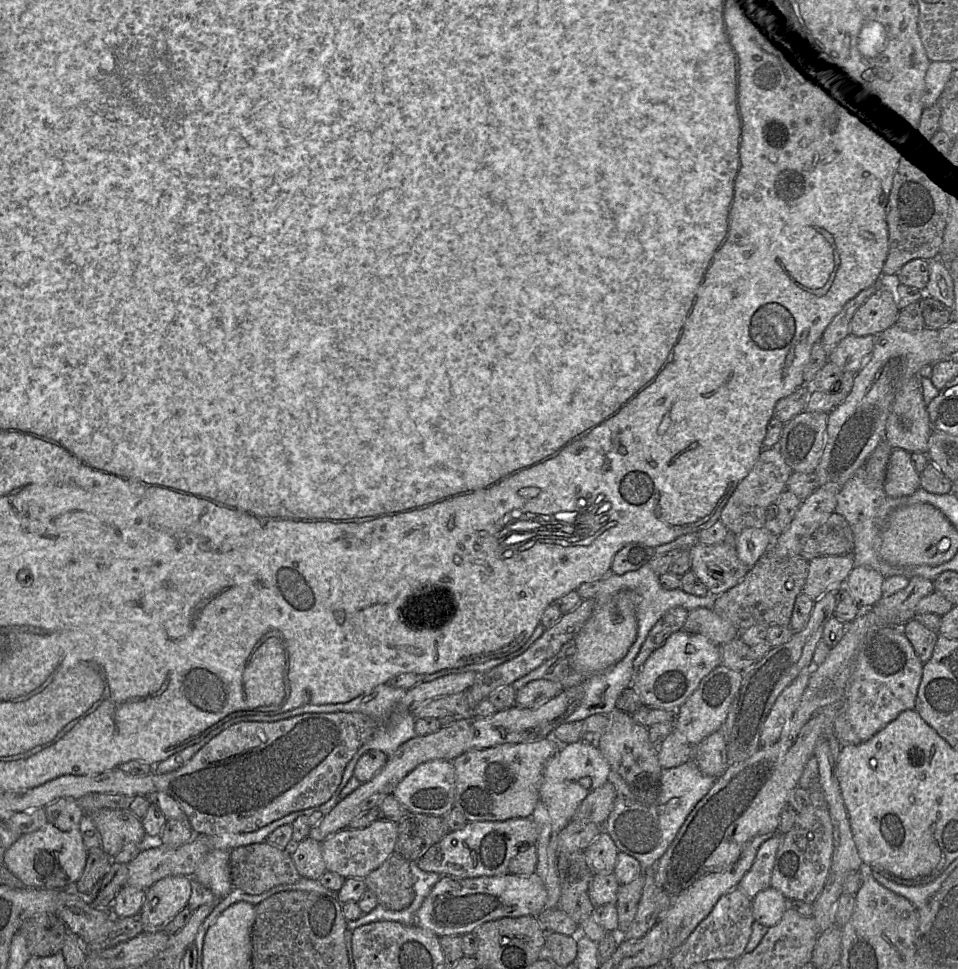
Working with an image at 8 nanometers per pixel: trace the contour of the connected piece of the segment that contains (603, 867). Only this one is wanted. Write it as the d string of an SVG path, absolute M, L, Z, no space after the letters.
M604 829L583 851L585 860L594 874L614 872L618 852L613 839Z

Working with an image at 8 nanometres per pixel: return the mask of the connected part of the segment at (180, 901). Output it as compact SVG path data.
M168 876L146 890L145 902L139 911L144 932L162 930L186 906L191 896L189 876Z

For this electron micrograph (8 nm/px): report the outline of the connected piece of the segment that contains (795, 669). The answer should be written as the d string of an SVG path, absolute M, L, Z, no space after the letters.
M830 590L815 601L805 627L799 632L794 632L788 642L772 647L761 660L756 661L742 672L742 685L737 703L738 710L726 742L728 766L746 760L758 751L763 724L777 697L803 669L812 667L813 654L822 640L824 627L833 617L836 606L836 592L837 590Z

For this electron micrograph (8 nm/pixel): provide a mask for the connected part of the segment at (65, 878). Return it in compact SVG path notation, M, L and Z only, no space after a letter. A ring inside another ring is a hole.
M47 822L36 831L22 834L5 851L1 862L15 876L17 876L27 888L32 889L63 889L70 887L75 890L75 882L81 877L88 857L88 849L83 843L80 827L70 831L62 831L53 824Z

